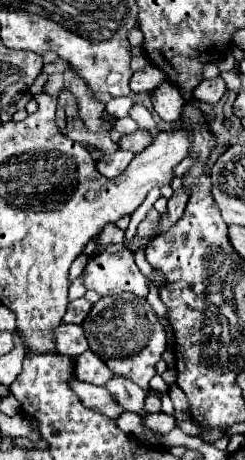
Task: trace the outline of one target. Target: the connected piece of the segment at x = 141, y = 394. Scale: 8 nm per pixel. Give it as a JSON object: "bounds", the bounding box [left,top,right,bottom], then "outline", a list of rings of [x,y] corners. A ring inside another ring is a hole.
{"bounds":[107,377,145,417],"outline":[[[113,377],[107,385],[107,391],[115,397],[115,401],[119,403],[119,407],[123,407],[123,411],[133,411],[141,417],[145,417],[145,391],[135,385],[131,379],[125,377]]]}

